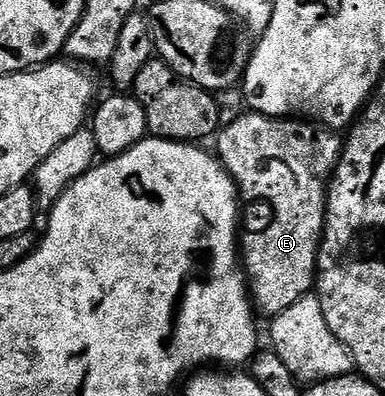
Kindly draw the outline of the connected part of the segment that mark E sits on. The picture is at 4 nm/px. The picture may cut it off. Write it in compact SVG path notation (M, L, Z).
M243 111L240 117L235 117L231 122L224 124L218 130L217 142L219 150L217 156L223 162L223 168L230 173L238 188L239 195L244 206L259 205L259 217L263 220L260 229L251 229L241 237L241 260L249 282L249 292L253 298L253 304L260 314L274 315L285 311L297 299L308 296L317 285L317 266L319 263L319 243L323 240L323 225L327 222L327 191L329 182L339 165L339 156L343 154L344 138L338 132L332 131L318 123L312 123L307 119L292 119L290 117L266 117L260 113Z

